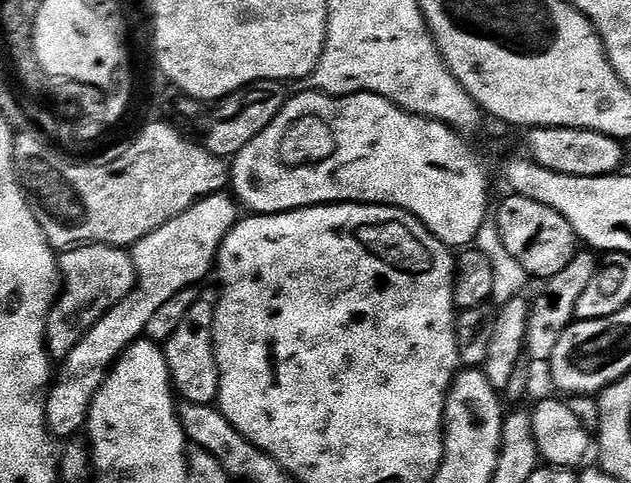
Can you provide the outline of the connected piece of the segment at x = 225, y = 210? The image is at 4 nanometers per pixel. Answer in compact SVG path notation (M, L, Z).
M231 194L207 195L204 199L199 199L193 207L186 209L186 213L166 221L166 225L154 229L154 233L142 237L142 241L138 241L132 246L130 254L136 270L136 288L122 302L114 305L114 309L106 312L89 329L86 337L82 337L82 341L78 341L78 345L74 345L74 349L70 349L68 356L59 364L60 376L57 379L55 376L54 382L48 388L46 421L48 422L48 430L57 440L67 441L79 436L85 430L88 422L88 410L92 408L96 391L104 384L105 377L122 352L144 335L146 325L150 325L150 317L154 317L157 309L166 301L170 301L170 297L174 297L174 293L185 291L188 287L196 287L211 271L213 274L218 263L220 244L223 243L224 238L228 236L241 218L242 211L239 210L241 211L241 208Z

